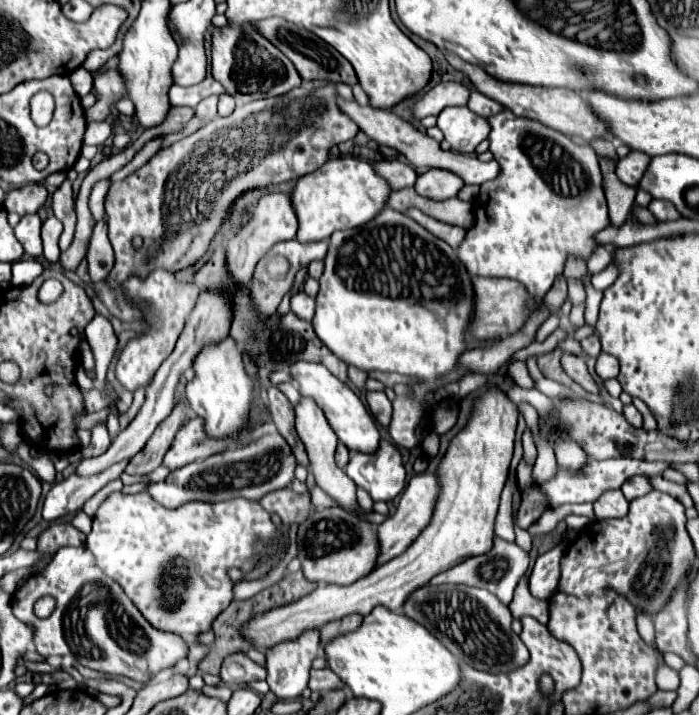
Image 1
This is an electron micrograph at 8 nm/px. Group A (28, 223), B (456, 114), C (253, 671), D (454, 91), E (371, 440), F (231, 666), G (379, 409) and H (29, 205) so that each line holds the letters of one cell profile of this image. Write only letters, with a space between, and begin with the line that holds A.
A
B
C F
D
E
G
H

